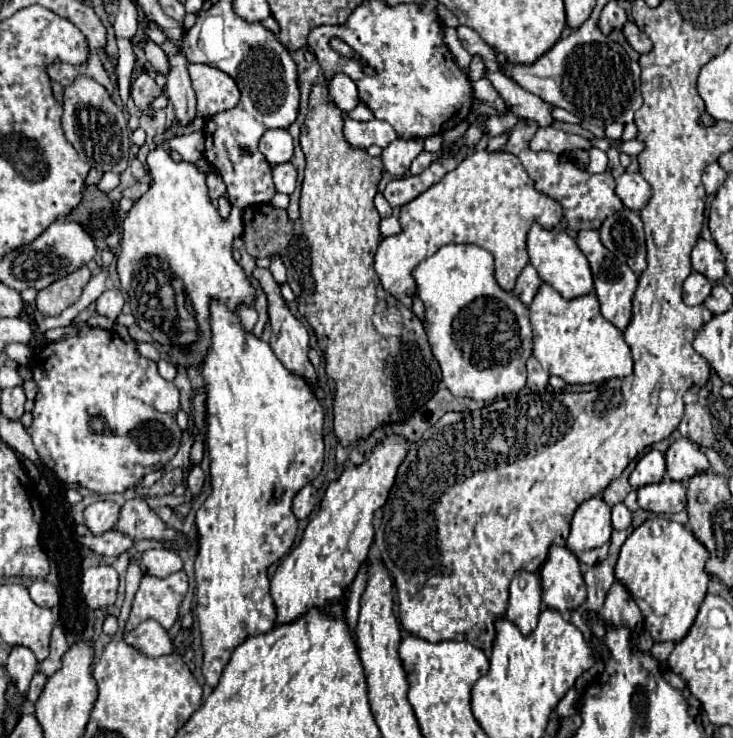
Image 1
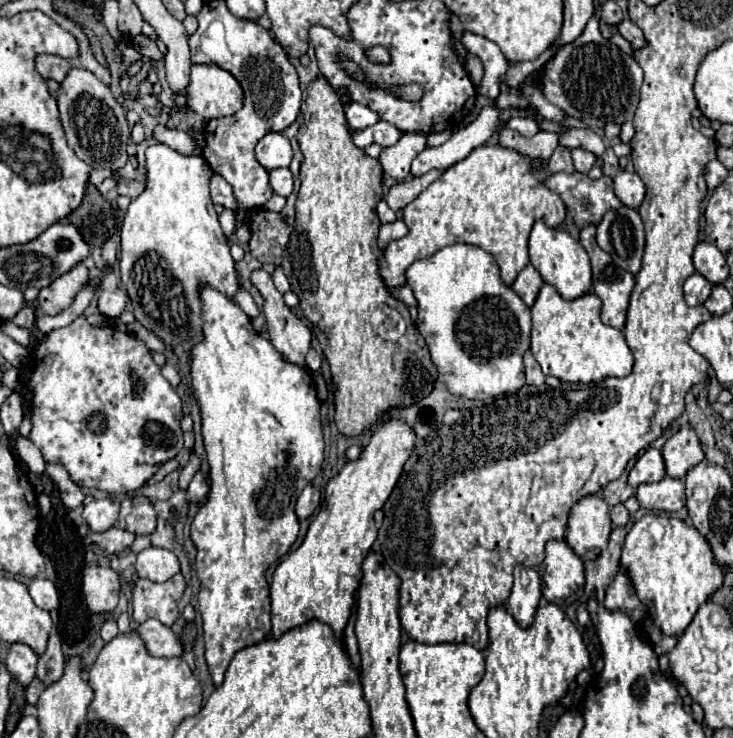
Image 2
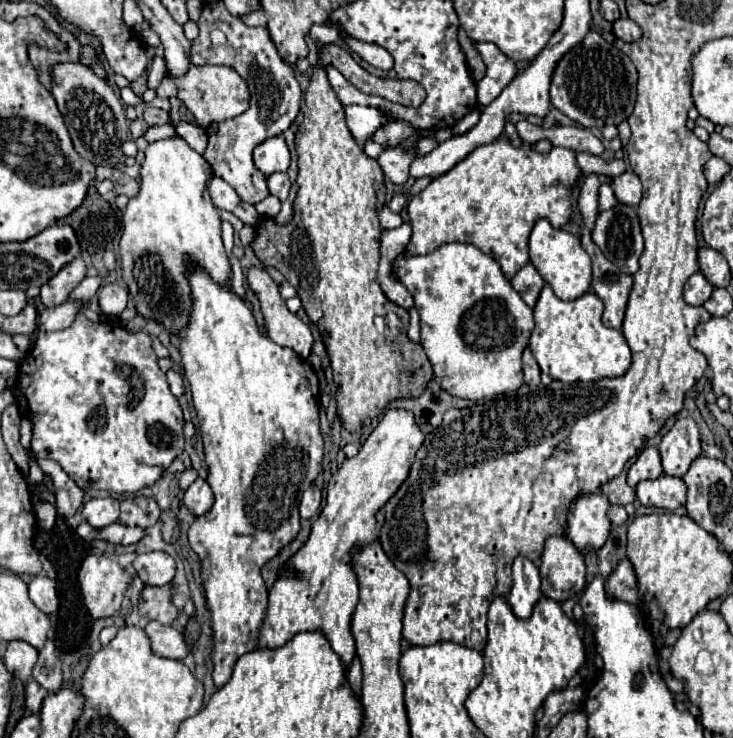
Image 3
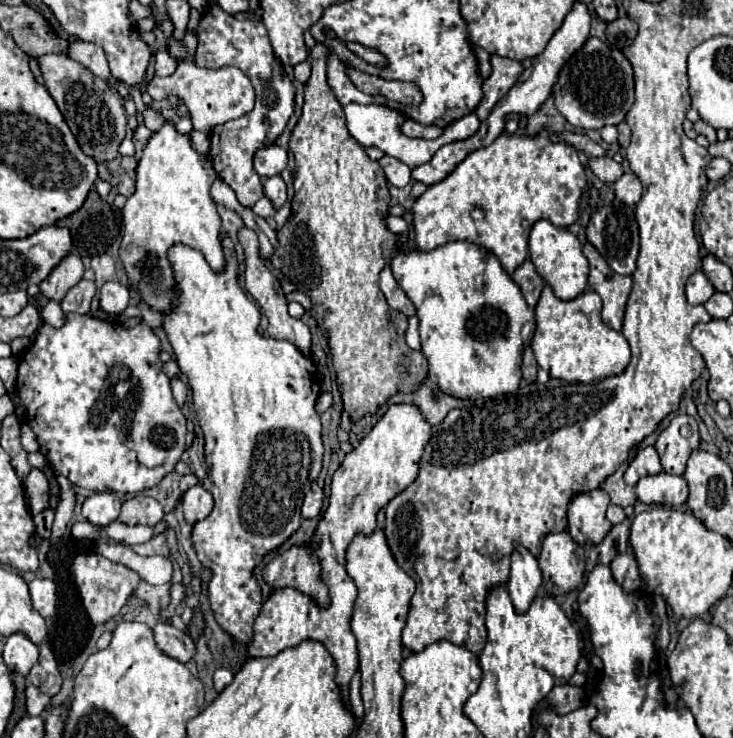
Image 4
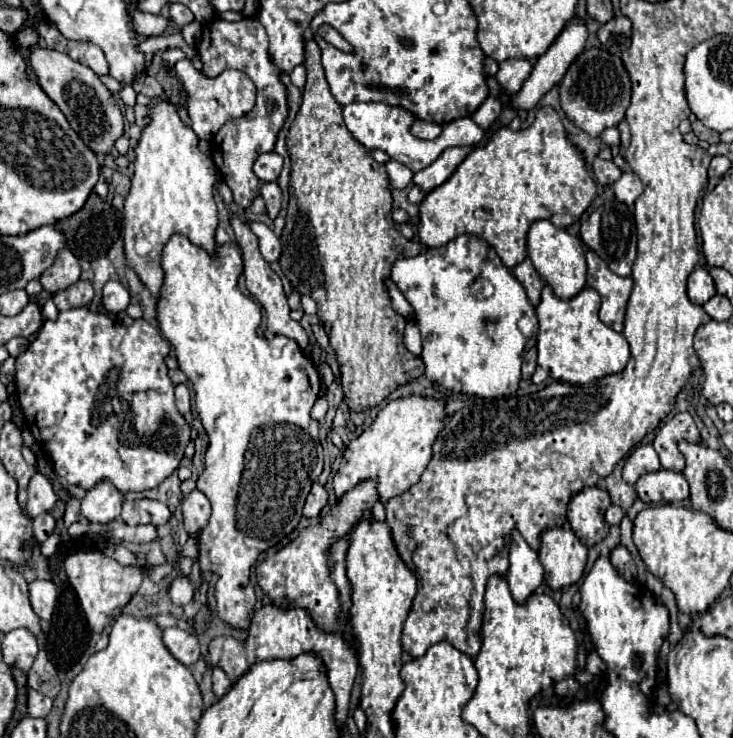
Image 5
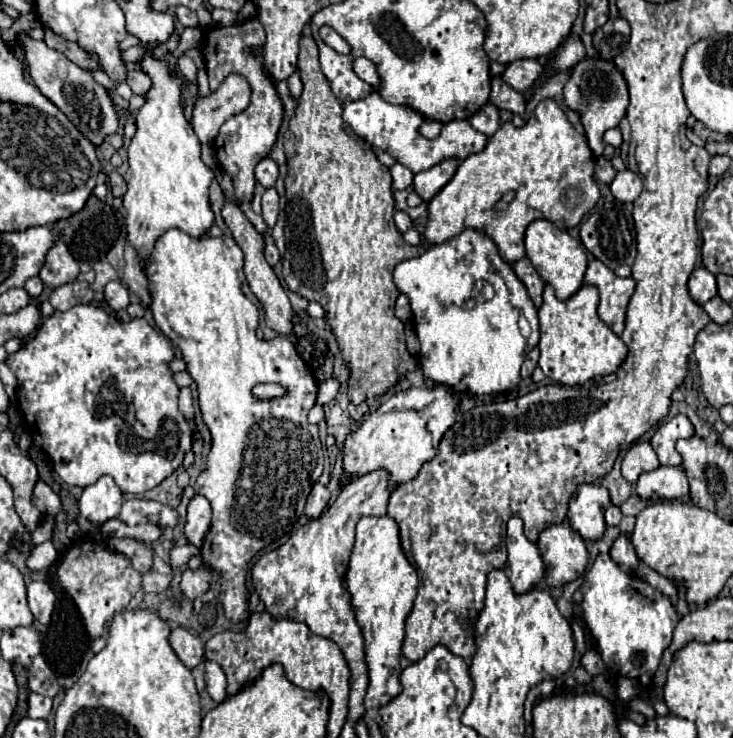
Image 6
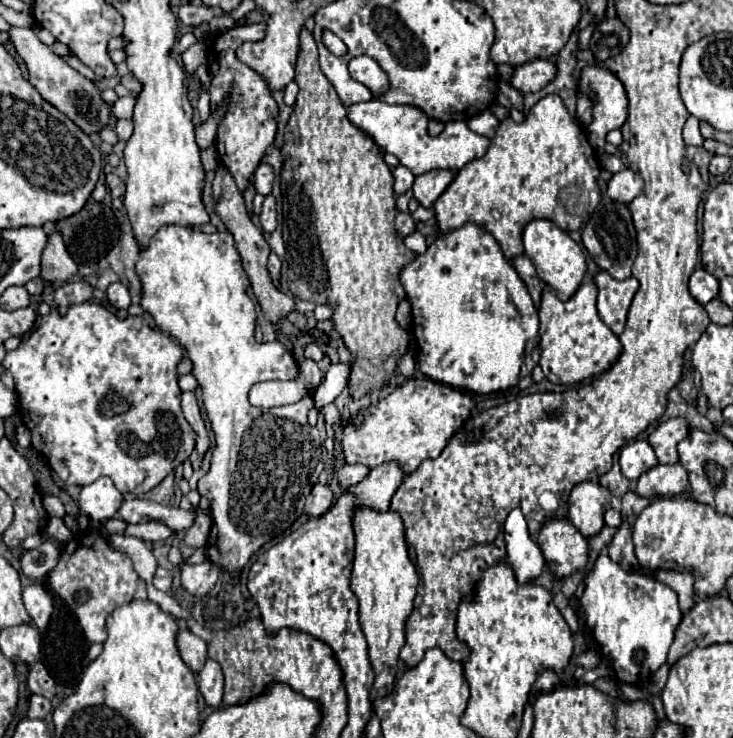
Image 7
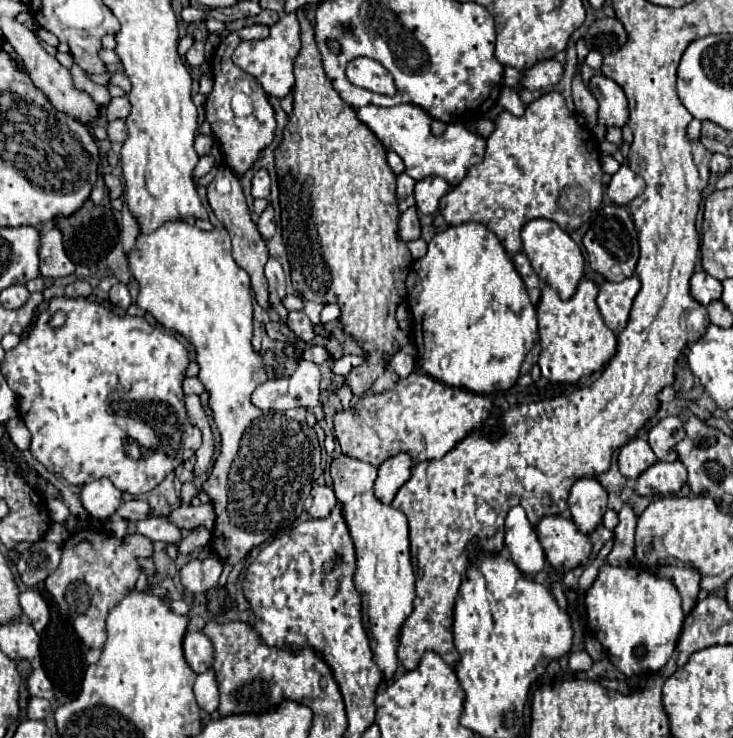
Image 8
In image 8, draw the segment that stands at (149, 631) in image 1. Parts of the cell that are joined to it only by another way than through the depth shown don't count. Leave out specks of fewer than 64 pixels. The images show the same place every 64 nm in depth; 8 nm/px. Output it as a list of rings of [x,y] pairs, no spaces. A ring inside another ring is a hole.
[[[188,632],[184,638],[184,656],[196,674],[210,670],[214,664],[212,640],[208,640],[204,632]]]

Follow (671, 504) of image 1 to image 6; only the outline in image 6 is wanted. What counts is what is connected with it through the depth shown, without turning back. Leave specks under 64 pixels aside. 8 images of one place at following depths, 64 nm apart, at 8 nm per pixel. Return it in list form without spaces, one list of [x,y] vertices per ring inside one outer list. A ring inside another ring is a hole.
[[[660,466],[644,472],[636,482],[636,494],[644,500],[676,500],[688,494],[688,480],[682,466]]]

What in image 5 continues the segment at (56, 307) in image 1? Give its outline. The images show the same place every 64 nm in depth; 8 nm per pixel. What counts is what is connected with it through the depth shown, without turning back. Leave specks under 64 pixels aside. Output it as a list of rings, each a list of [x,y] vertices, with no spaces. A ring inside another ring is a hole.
[[[62,248],[56,254],[54,264],[44,272],[44,276],[40,276],[40,282],[44,286],[44,290],[48,290],[50,294],[66,290],[70,284],[74,284],[80,278],[80,264],[76,260],[76,256],[72,252],[68,252],[68,248]]]

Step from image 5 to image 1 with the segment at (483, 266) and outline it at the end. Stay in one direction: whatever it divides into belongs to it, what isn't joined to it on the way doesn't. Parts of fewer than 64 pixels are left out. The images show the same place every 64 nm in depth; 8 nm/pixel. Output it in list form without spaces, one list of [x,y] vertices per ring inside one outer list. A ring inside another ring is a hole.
[[[448,244],[420,262],[414,272],[416,294],[424,302],[424,330],[442,368],[442,382],[454,396],[494,400],[526,384],[526,360],[532,354],[528,308],[494,278],[494,258],[472,244]]]

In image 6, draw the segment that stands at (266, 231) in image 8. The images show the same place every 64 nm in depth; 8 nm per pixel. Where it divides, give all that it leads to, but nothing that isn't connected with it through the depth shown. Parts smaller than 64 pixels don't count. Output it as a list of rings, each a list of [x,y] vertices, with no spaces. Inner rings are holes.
[[[268,188],[262,196],[262,218],[268,224],[268,228],[272,228],[276,224],[278,218],[278,194],[274,188]]]

